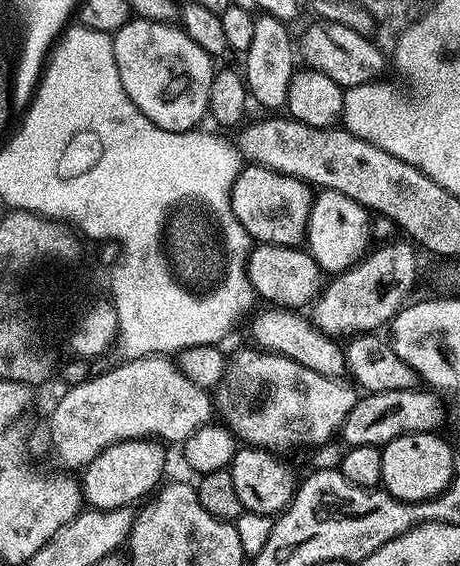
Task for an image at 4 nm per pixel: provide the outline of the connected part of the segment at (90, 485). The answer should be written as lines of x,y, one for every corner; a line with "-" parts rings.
152,438
125,439
101,451
95,457
95,461
91,461
88,467
84,468
84,502
90,508
110,511
116,507
136,504
136,499
144,500
162,482
161,474
165,471
165,451
160,446
165,448

